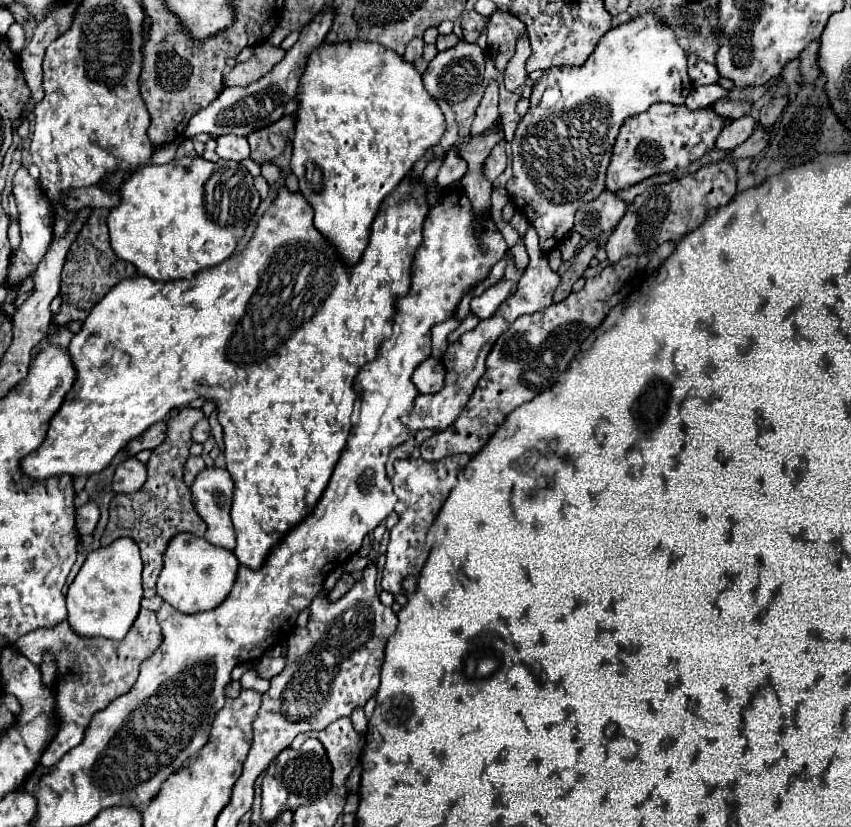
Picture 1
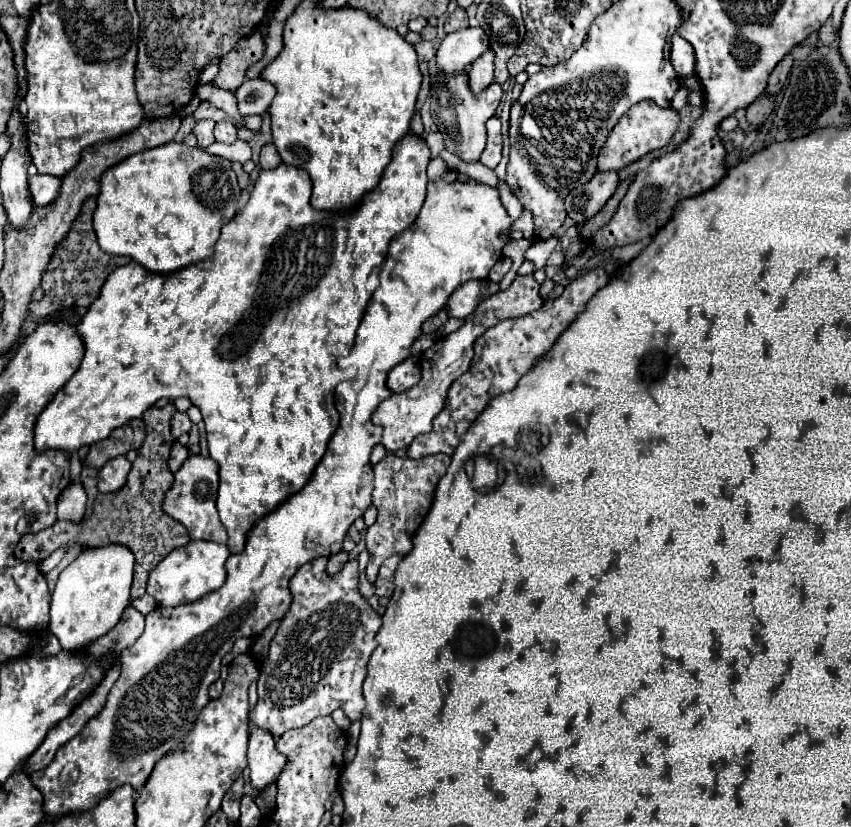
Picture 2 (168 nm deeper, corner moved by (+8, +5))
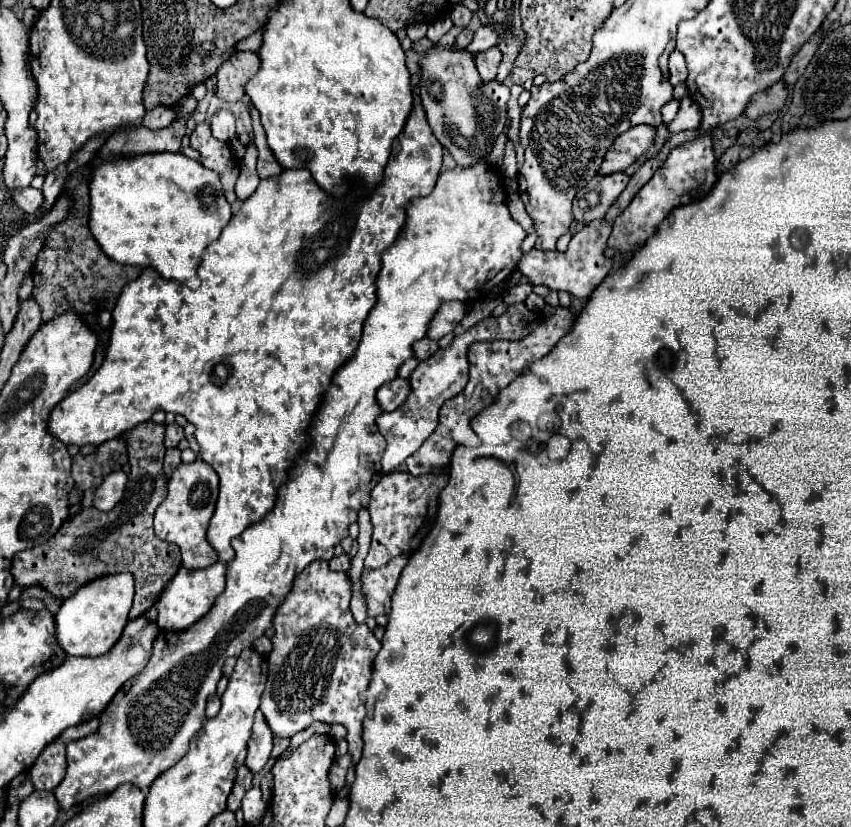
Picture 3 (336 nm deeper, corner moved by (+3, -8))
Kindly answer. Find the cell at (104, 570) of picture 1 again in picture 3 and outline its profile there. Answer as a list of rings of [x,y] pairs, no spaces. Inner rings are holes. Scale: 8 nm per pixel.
[[[118,573],[102,577],[84,585],[76,595],[66,599],[56,615],[56,635],[62,649],[68,655],[78,657],[98,657],[114,647],[120,639],[124,625],[128,621],[128,611],[134,597],[134,577],[130,573]]]

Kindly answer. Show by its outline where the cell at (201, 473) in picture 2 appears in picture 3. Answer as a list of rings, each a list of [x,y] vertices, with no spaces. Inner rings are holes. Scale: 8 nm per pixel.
[[[202,459],[192,463],[180,463],[172,477],[168,479],[168,495],[158,505],[154,515],[154,533],[158,539],[176,543],[182,553],[182,567],[186,569],[204,569],[218,561],[216,551],[206,541],[206,529],[214,513],[214,505],[218,499],[218,475],[216,471]]]

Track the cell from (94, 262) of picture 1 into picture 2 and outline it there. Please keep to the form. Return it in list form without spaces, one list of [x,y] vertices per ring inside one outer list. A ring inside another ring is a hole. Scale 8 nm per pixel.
[[[89,198],[85,200],[79,216],[75,218],[75,222],[71,224],[69,234],[65,236],[65,240],[55,248],[51,262],[43,274],[43,290],[45,296],[41,302],[31,302],[31,314],[37,318],[45,318],[51,316],[63,308],[89,308],[93,304],[93,300],[99,296],[99,288],[103,286],[103,282],[107,280],[107,276],[117,270],[119,266],[129,264],[131,260],[127,256],[111,256],[105,254],[99,244],[97,244],[97,236],[93,230],[93,212],[97,208],[97,198]]]

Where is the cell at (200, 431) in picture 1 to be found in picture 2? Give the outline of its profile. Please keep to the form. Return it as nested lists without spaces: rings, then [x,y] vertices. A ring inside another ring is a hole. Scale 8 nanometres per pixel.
[[[177,412],[171,420],[171,434],[175,438],[179,438],[181,434],[187,434],[191,430],[191,426],[193,426],[193,422],[189,420],[189,416],[185,412]]]

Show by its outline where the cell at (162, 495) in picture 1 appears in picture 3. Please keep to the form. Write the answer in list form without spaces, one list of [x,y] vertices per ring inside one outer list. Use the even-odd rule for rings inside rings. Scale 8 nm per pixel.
[[[144,421],[140,425],[136,425],[132,431],[128,429],[128,433],[122,433],[120,437],[126,441],[126,451],[128,451],[128,461],[130,461],[130,475],[128,475],[128,485],[126,485],[126,493],[124,499],[108,513],[102,513],[94,507],[82,509],[76,515],[70,515],[64,525],[60,525],[58,533],[54,537],[50,537],[44,545],[26,549],[16,553],[16,557],[12,559],[12,575],[18,587],[26,589],[32,585],[40,585],[42,589],[50,591],[52,595],[56,595],[58,599],[68,599],[76,593],[76,589],[80,589],[82,585],[106,577],[106,575],[114,575],[114,573],[132,573],[134,575],[134,583],[136,583],[136,595],[134,595],[134,603],[130,609],[130,619],[136,619],[140,615],[144,615],[160,597],[162,589],[168,585],[168,581],[176,575],[176,571],[180,569],[180,549],[172,543],[160,541],[154,535],[152,529],[152,517],[156,507],[164,501],[166,497],[166,475],[162,471],[162,459],[164,459],[164,427],[166,425],[158,425],[152,421]]]

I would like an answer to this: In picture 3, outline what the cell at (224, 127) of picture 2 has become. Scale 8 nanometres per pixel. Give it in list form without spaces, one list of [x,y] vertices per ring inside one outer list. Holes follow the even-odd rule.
[[[220,109],[212,121],[210,121],[212,135],[220,141],[232,141],[236,137],[234,133],[234,115],[228,109]]]

